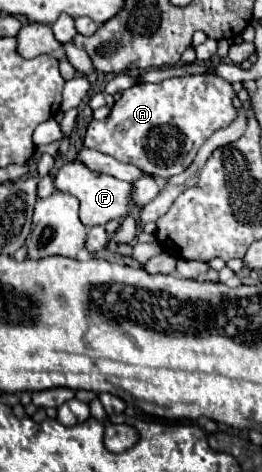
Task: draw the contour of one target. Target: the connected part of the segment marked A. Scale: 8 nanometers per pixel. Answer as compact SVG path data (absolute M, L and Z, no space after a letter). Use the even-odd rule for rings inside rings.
M209 73L133 85L115 101L107 119L93 119L89 123L85 147L107 153L121 163L131 163L145 175L171 179L193 163L199 147L217 129L229 125L237 117L233 97L235 91L231 83Z

